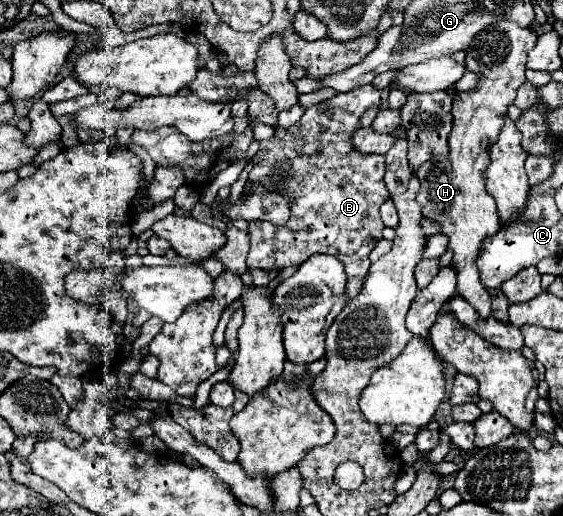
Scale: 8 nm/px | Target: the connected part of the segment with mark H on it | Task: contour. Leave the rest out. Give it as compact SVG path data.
M501 20L481 30L467 48L467 70L479 76L477 88L457 92L453 100L453 130L449 134L449 154L437 156L429 164L415 170L421 182L417 202L423 206L423 216L437 222L449 236L449 250L453 250L453 268L457 270L457 290L481 314L491 314L491 294L483 288L477 272L477 256L485 236L501 230L495 200L481 180L485 164L489 164L489 144L497 140L507 108L515 100L517 88L525 82L527 52L535 46L537 34L533 28L521 28L517 22Z

